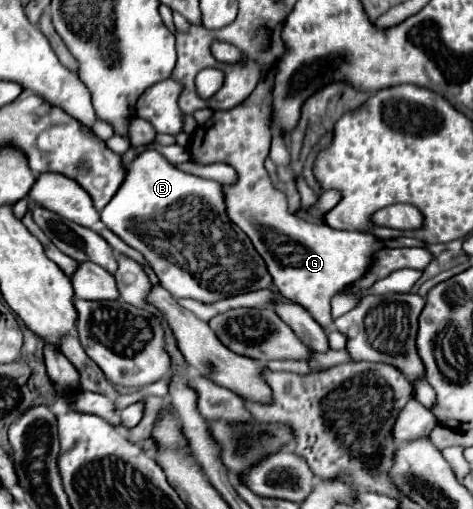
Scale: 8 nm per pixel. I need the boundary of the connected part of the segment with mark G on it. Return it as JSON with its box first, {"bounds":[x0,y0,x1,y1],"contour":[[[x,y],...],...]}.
{"bounds":[190,70,384,328],"contour":[[[266,70],[256,90],[240,106],[214,112],[212,120],[196,130],[196,138],[190,144],[190,154],[192,162],[196,164],[224,162],[236,170],[236,184],[222,186],[228,218],[236,222],[236,226],[252,240],[254,248],[264,258],[282,298],[290,298],[292,302],[302,304],[322,328],[330,328],[330,298],[366,272],[372,262],[372,254],[384,248],[384,242],[364,232],[344,232],[330,226],[310,224],[288,212],[284,192],[272,186],[272,180],[264,168],[272,136],[272,76],[274,70]]]}

